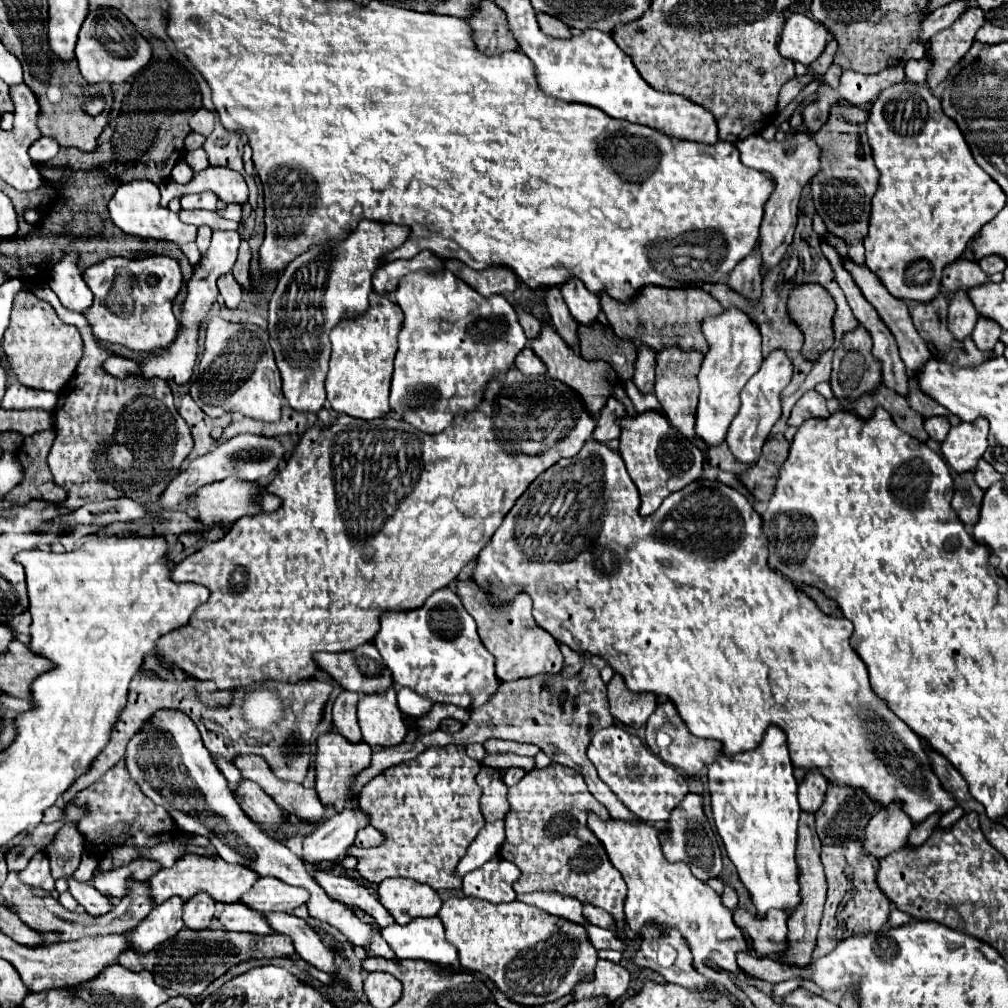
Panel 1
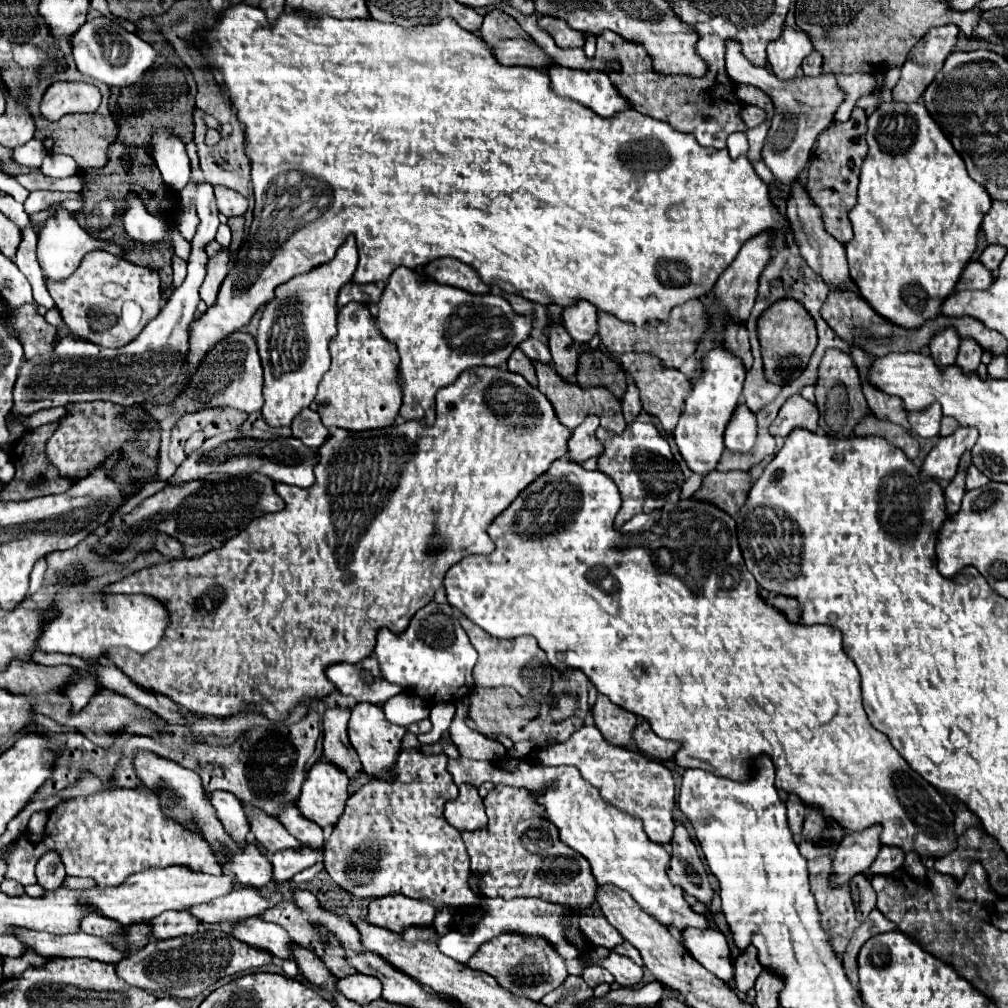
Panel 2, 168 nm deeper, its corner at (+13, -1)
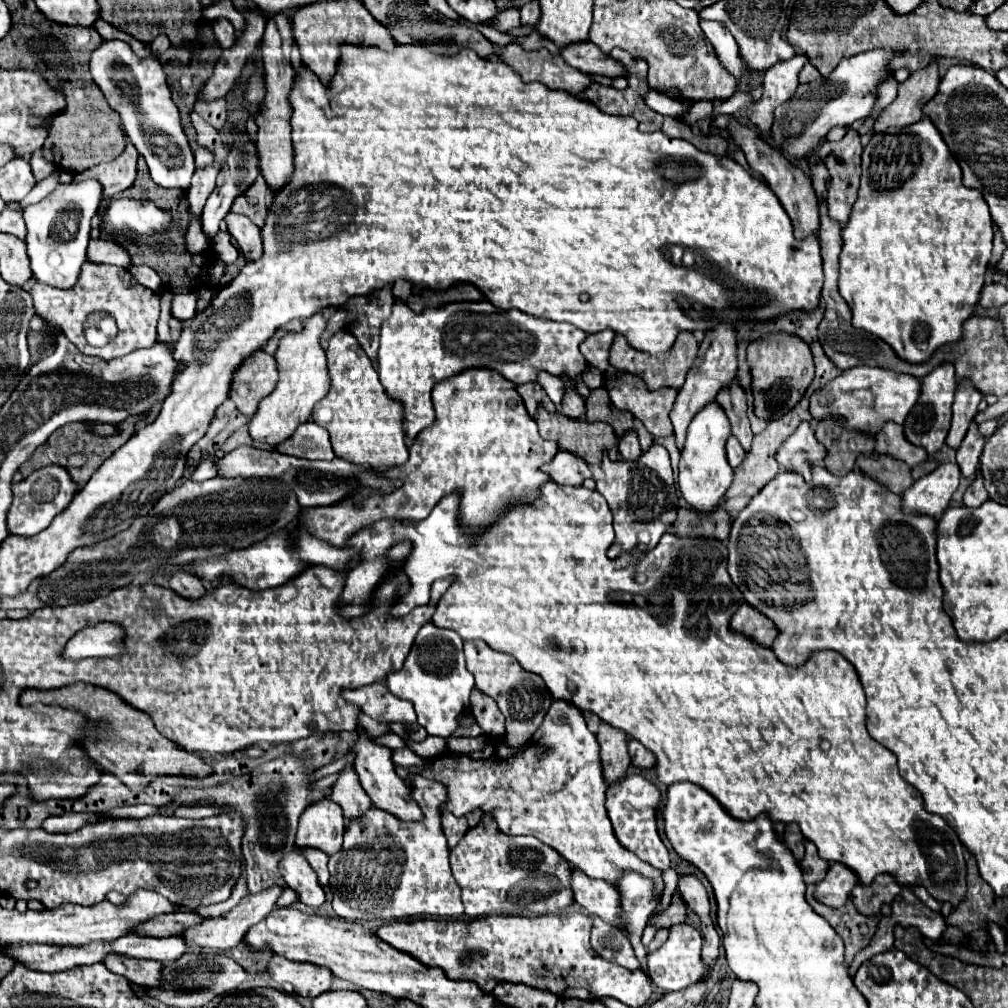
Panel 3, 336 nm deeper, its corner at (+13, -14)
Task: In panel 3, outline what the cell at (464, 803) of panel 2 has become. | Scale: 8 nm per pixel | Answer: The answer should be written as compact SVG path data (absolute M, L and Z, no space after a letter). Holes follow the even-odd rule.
M444 811L442 813L442 831L448 839L448 847L452 849L460 843L460 839L468 831L468 823L464 817L454 817L450 811Z

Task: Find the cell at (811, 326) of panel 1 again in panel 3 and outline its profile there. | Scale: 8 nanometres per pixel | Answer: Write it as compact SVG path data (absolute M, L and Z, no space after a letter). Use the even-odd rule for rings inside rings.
M786 333L766 335L748 345L748 367L752 377L752 393L754 393L754 413L758 419L770 421L788 413L806 393L810 381L814 379L814 361L810 347Z

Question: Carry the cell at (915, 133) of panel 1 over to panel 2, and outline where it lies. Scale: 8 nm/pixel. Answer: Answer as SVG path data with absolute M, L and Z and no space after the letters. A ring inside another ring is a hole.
M916 102L916 104L902 104L900 112L894 110L890 114L884 114L882 110L874 110L868 116L868 134L866 134L866 142L868 142L868 154L864 158L862 164L862 172L860 172L860 186L858 186L858 204L852 208L850 212L850 222L854 226L854 238L846 244L846 256L848 256L848 264L850 264L850 276L858 286L858 292L862 294L862 298L884 318L888 318L890 322L904 326L904 328L918 328L922 326L928 318L934 318L940 314L940 306L942 302L954 292L956 280L960 278L960 272L964 270L966 262L970 260L974 248L976 248L976 234L980 230L980 222L984 218L984 214L990 210L992 200L988 196L988 192L974 182L968 174L966 174L966 166L960 158L960 154L954 150L954 146L950 144L950 140L942 134L942 130L938 128L938 124L932 120L932 116L928 114L928 110L924 108L924 104Z

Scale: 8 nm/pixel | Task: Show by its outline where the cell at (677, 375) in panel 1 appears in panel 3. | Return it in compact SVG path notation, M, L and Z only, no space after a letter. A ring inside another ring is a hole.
M610 367L604 373L604 387L610 395L610 401L614 403L614 407L618 407L620 411L630 411L636 419L640 419L644 423L644 427L654 435L654 437L668 437L672 433L672 423L670 423L670 411L672 405L676 401L678 391L670 389L670 387L662 387L658 391L648 391L644 381L636 375L630 375L626 371L618 371L616 367Z

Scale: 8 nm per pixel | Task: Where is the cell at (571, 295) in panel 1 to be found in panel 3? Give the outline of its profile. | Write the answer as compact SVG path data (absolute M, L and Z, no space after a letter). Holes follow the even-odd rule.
M606 329L602 333L594 333L594 335L588 335L586 341L580 345L580 351L582 355L586 357L586 361L600 369L602 373L606 373L606 369L610 367L610 361L608 361L608 353L610 353L610 347L614 343L614 337L616 333Z

